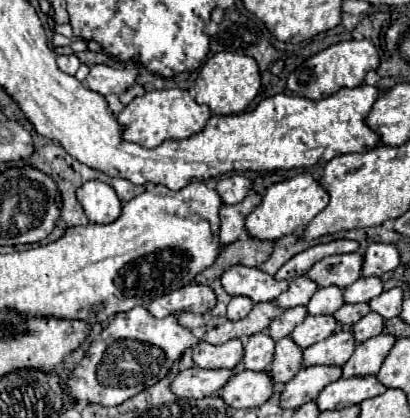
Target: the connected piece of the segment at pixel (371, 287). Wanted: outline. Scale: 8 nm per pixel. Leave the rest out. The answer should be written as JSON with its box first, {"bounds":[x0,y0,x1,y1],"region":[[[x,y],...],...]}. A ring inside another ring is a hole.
{"bounds":[345,277,383,303],"region":[[[359,277],[353,285],[345,287],[345,303],[363,303],[383,293],[383,281],[379,277]]]}

